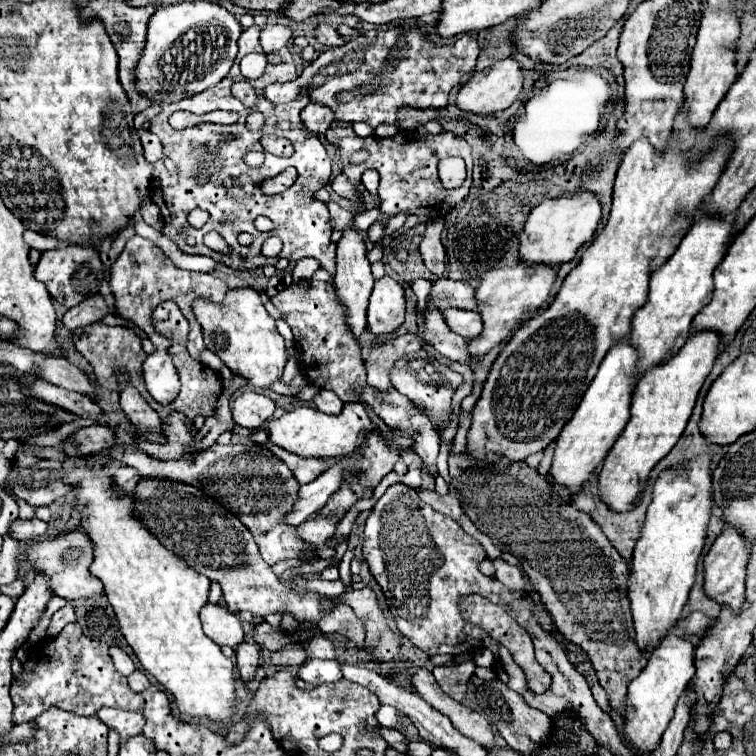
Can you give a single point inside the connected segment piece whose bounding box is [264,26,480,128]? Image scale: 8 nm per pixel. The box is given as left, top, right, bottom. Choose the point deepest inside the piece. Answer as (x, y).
(367, 80)

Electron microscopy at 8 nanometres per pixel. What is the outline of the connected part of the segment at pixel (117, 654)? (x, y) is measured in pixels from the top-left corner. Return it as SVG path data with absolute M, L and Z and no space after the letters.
M110 646L110 656L112 656L114 666L116 666L116 670L118 670L120 674L130 676L130 674L136 670L136 666L134 666L132 658L130 658L124 650L120 650L118 646Z

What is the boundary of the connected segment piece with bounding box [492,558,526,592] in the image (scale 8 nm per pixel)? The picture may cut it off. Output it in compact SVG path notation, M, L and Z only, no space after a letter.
M496 558L496 560L492 560L494 562L494 568L496 568L496 578L504 584L504 586L508 586L510 590L522 590L522 592L526 592L526 582L524 582L524 578L522 578L522 572L520 572L520 568L518 566L510 566L508 562L504 562L502 558Z

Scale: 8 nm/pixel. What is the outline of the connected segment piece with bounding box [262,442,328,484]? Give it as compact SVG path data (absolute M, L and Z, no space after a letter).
M266 442L262 444L262 448L266 450L272 450L272 454L276 458L280 458L292 472L292 476L298 480L298 484L308 484L312 480L316 480L328 466L326 466L326 460L316 460L316 458L300 458L298 454L290 454L286 452L284 448L272 444L272 442Z

